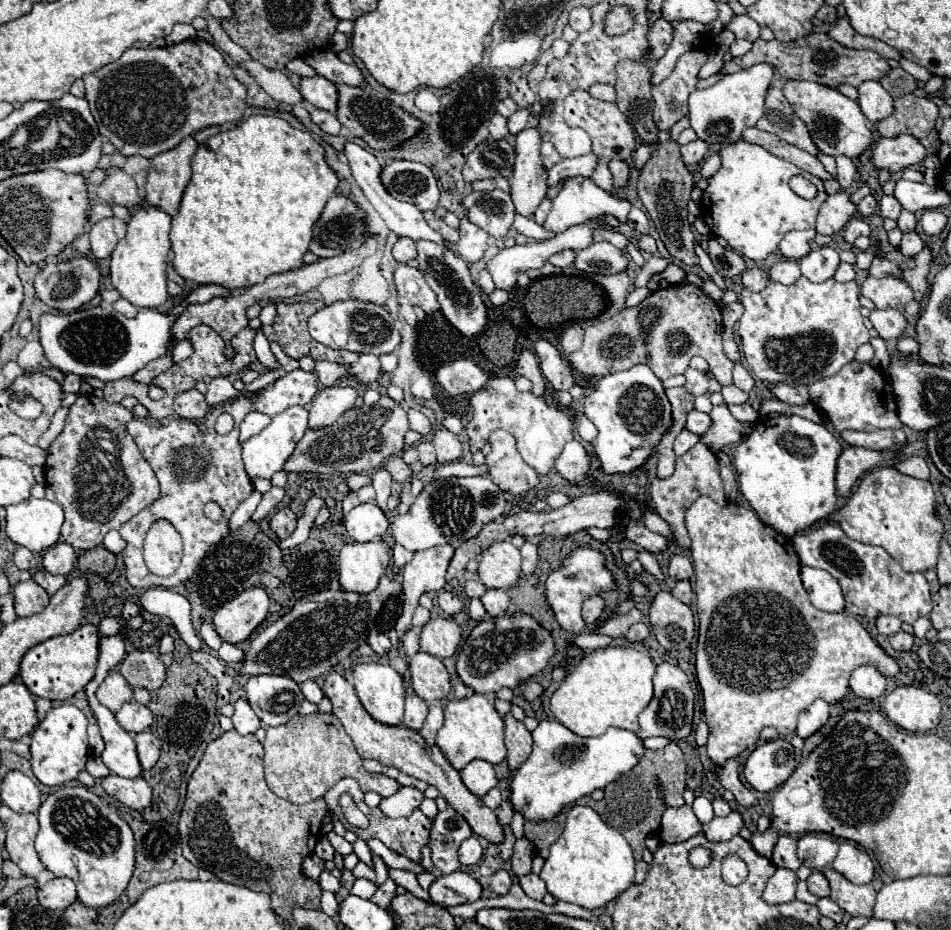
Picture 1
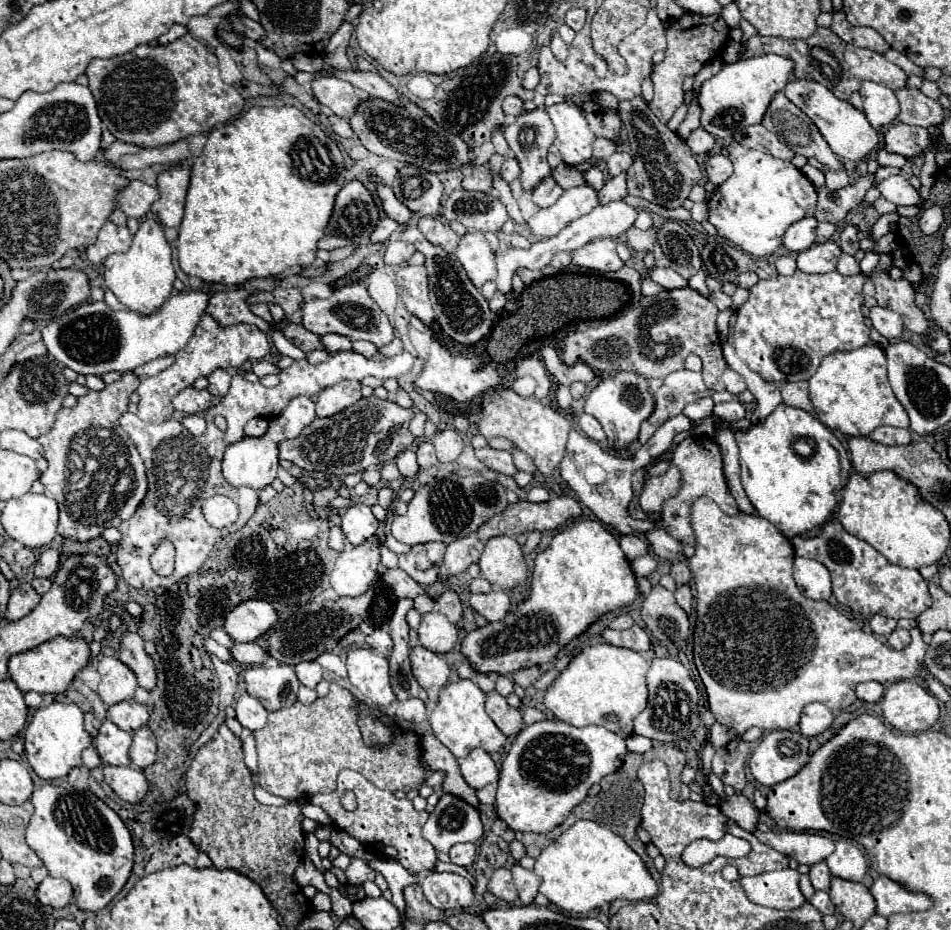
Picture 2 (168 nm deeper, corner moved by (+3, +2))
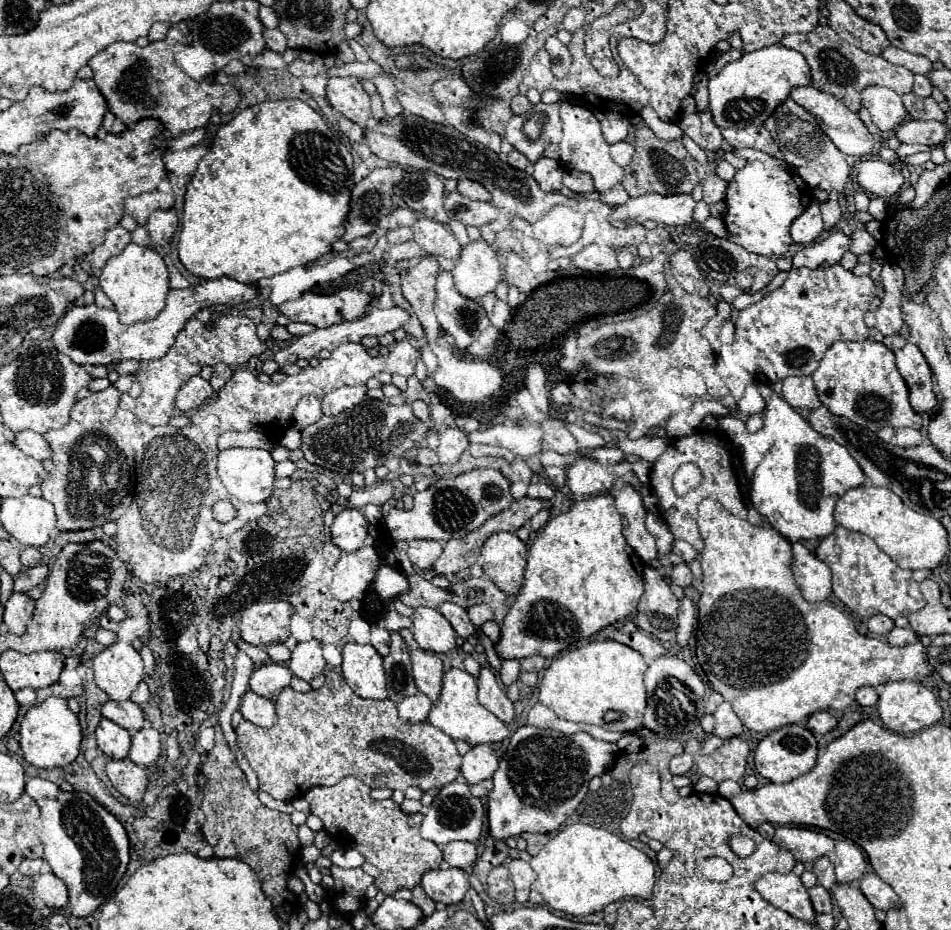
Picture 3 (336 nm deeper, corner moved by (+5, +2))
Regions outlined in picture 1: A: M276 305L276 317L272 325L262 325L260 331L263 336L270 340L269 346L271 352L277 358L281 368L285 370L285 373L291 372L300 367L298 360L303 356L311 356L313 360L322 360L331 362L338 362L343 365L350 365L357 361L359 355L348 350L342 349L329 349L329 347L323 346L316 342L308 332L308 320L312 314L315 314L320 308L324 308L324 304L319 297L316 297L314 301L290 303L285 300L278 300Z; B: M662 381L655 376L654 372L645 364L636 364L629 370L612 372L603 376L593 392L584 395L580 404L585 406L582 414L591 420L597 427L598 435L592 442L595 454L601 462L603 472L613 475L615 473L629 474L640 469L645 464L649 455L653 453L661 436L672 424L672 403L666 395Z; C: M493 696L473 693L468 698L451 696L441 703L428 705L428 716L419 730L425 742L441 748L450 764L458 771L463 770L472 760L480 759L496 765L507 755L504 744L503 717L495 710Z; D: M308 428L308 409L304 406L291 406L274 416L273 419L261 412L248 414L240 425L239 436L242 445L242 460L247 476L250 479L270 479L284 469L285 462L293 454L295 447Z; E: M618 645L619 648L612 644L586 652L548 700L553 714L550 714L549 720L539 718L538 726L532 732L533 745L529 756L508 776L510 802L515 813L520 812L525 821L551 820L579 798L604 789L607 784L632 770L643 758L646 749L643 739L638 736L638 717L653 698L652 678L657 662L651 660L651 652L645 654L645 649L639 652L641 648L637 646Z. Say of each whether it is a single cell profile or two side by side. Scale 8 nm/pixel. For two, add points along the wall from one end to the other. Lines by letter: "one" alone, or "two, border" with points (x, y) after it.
A: two, border (270, 341), (276, 341), (287, 355), (297, 360)
B: one
C: two, border (443, 704), (443, 720), (435, 734), (435, 743)
D: two, border (272, 419), (262, 430), (249, 437), (242, 445)
E: two, border (550, 717), (556, 718), (583, 736), (600, 735), (610, 726), (637, 733)

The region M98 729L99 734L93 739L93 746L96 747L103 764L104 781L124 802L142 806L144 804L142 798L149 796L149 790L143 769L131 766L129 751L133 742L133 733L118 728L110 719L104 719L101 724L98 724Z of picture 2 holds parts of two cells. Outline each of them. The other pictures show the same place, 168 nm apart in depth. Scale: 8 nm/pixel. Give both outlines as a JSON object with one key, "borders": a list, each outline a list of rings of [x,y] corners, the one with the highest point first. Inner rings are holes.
{"borders":[[[[104,719],[98,724],[99,734],[93,739],[102,764],[109,766],[131,765],[129,756],[130,746],[133,742],[133,733],[118,728],[110,719]]],[[[103,764],[103,777],[109,788],[128,804],[142,806],[142,798],[149,796],[148,782],[143,769],[136,769],[131,765]]]]}

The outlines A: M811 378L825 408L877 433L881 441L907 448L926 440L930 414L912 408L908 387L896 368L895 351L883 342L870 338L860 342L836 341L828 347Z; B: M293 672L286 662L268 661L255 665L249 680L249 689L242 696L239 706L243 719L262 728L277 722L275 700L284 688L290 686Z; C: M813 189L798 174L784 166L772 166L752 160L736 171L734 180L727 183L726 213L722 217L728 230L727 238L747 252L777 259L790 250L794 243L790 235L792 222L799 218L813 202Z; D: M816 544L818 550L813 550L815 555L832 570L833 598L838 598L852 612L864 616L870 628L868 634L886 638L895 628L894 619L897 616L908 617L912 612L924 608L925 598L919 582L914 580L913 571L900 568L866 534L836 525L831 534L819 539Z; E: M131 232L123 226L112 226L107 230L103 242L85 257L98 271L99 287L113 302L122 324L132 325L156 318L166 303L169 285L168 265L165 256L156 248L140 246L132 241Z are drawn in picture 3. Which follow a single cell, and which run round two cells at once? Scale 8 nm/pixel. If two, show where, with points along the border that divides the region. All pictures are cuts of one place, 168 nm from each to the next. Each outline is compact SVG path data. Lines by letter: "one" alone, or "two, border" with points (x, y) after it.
A: two, border (876, 432), (884, 426), (911, 426), (924, 432)
B: two, border (248, 689), (261, 695), (274, 701)
C: one
D: two, border (893, 619), (887, 615), (875, 613), (865, 620)
E: two, border (131, 241), (114, 256), (97, 270)

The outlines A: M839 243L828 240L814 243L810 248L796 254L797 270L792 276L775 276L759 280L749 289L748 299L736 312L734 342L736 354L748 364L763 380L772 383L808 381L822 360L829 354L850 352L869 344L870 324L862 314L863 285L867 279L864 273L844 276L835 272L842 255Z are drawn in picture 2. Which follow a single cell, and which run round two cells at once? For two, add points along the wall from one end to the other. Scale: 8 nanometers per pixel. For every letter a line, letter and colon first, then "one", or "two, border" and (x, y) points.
A: two, border (797, 269), (806, 273), (828, 273), (832, 270), (834, 271)

